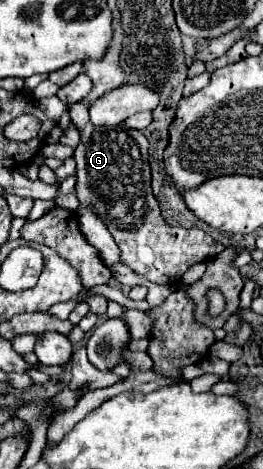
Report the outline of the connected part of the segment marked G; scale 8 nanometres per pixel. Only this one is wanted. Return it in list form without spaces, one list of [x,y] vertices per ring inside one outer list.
[[[85,101],[71,105],[71,121],[77,127],[81,141],[75,149],[77,187],[75,193],[81,205],[93,205],[105,221],[115,243],[121,249],[121,261],[159,285],[177,285],[181,275],[199,261],[213,259],[223,245],[201,229],[171,227],[163,221],[159,203],[151,191],[151,165],[147,137],[125,125],[95,127],[89,121]]]

